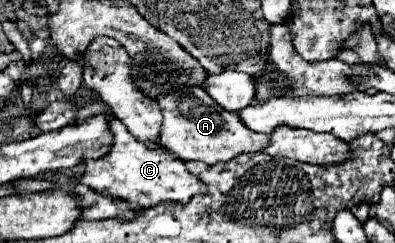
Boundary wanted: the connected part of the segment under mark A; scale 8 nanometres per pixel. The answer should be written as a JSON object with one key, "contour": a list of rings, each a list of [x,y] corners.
{"contour":[[[188,88],[178,96],[178,108],[164,110],[164,124],[162,124],[162,146],[166,146],[172,154],[180,160],[200,160],[208,166],[218,162],[234,160],[240,154],[262,152],[270,144],[268,134],[256,134],[248,130],[236,112],[222,110],[204,88]]]}

